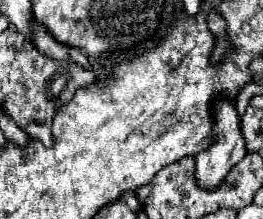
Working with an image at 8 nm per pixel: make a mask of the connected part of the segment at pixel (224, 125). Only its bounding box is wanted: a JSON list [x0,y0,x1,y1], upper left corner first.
[195,99,245,189]

